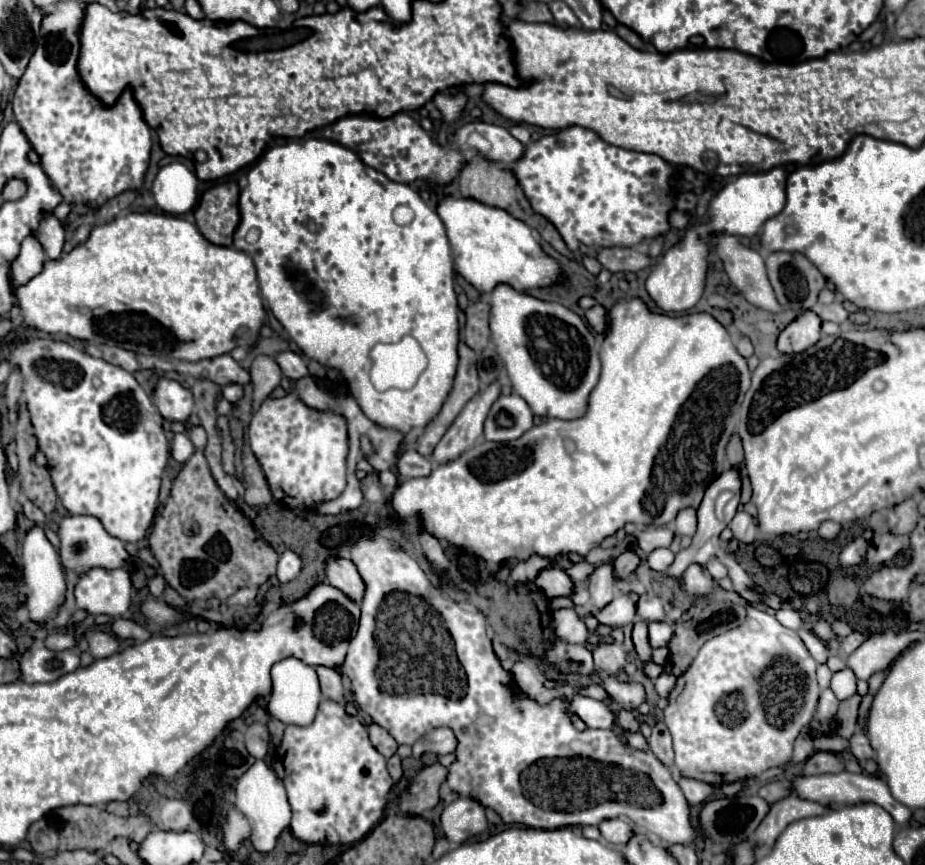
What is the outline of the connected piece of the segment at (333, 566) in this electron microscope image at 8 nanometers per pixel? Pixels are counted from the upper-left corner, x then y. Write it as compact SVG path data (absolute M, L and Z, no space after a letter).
M329 557L325 561L325 577L327 577L327 583L341 589L353 601L359 603L363 599L365 583L361 581L361 575L357 573L357 567L353 565L353 561L345 557Z

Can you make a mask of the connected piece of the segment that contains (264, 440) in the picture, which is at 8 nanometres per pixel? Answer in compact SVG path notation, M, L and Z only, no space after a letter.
M295 393L283 399L265 399L251 419L249 443L263 467L273 499L283 499L289 507L305 505L313 509L317 503L343 493L349 441L341 417L309 409Z

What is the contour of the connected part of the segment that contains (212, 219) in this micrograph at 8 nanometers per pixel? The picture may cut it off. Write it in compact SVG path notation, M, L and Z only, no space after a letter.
M227 181L205 191L195 209L195 221L207 241L231 247L233 231L241 221L237 183Z

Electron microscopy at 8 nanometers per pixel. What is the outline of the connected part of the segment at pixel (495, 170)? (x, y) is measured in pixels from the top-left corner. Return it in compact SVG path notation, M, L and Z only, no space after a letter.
M475 157L475 159L471 159L471 161L463 167L463 171L461 171L461 175L459 175L459 191L461 191L461 195L467 197L467 199L475 199L475 201L485 203L485 205L489 205L489 207L499 207L499 209L507 211L509 215L513 215L515 219L521 219L521 221L527 223L529 227L537 229L539 235L541 235L551 247L555 247L555 249L557 249L559 253L563 253L563 255L569 255L569 249L567 249L565 241L561 239L561 235L557 237L557 229L555 229L545 217L541 217L539 213L535 213L535 211L531 209L531 205L529 205L529 201L525 199L519 183L517 183L517 179L515 179L515 175L513 175L509 169L499 167L497 163L487 163L487 161L481 159L481 157Z

